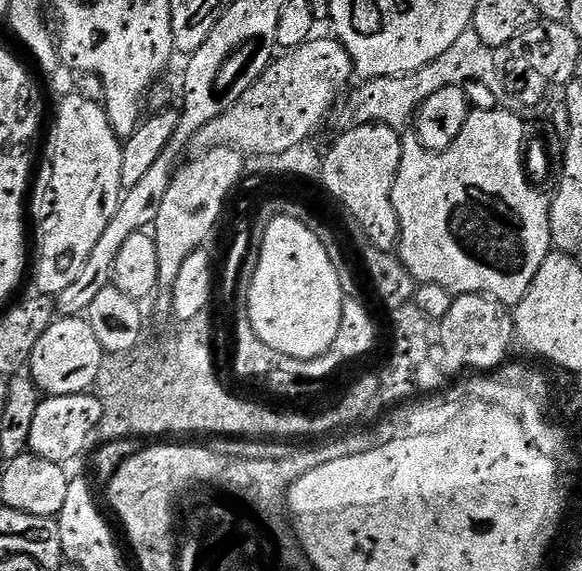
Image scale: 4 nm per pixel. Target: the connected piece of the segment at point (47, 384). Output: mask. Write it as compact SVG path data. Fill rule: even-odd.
M83 315L60 316L38 338L26 368L44 396L84 394L95 389L98 370L102 370L105 359L104 347Z

